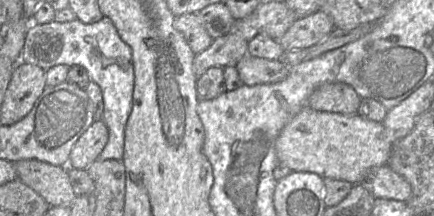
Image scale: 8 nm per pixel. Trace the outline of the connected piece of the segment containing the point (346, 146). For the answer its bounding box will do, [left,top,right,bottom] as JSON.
[275,106,393,184]

